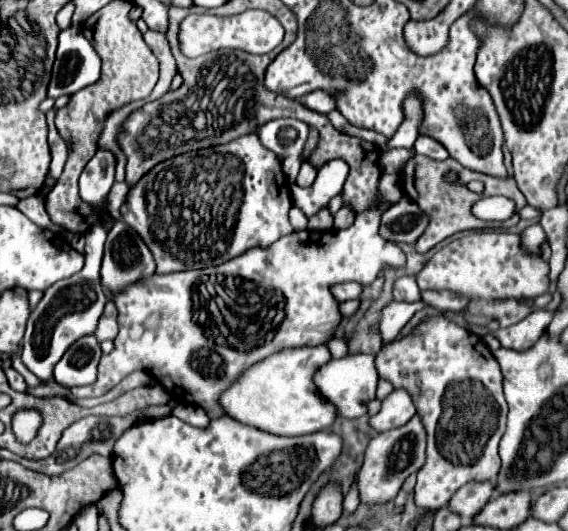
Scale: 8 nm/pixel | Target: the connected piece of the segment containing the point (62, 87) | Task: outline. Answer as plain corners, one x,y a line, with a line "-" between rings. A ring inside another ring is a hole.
70,26
58,36
56,62
52,70
52,80
48,86
48,96
58,98
62,94
72,96
84,86
94,84
100,78
100,56
94,52
92,44
84,34

